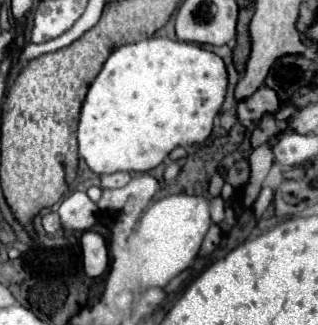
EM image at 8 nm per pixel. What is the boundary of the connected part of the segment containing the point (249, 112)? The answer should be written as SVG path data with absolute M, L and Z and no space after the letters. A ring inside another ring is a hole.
M261 86L249 98L239 100L235 106L237 106L237 120L239 122L243 122L243 124L247 120L259 122L263 114L267 114L267 112L275 114L279 110L279 98L271 88Z

